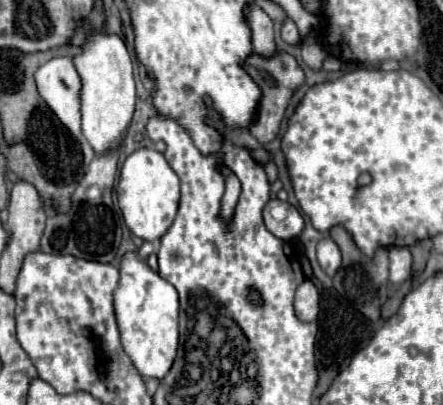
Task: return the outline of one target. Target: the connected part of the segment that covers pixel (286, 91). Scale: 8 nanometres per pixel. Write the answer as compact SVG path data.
M275 51L271 57L263 57L259 53L251 53L245 61L243 61L243 69L247 71L247 75L259 85L261 89L261 101L257 105L257 119L249 125L249 133L259 141L259 143L269 143L275 139L275 135L279 133L279 125L283 119L283 113L287 109L289 97L293 95L293 91L303 83L305 75L303 69L297 65L297 61L283 51Z

